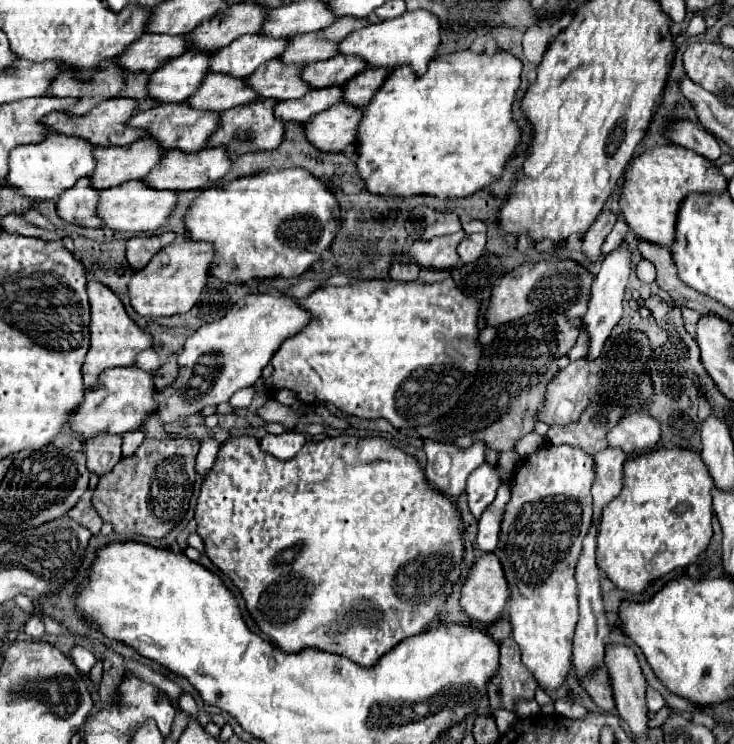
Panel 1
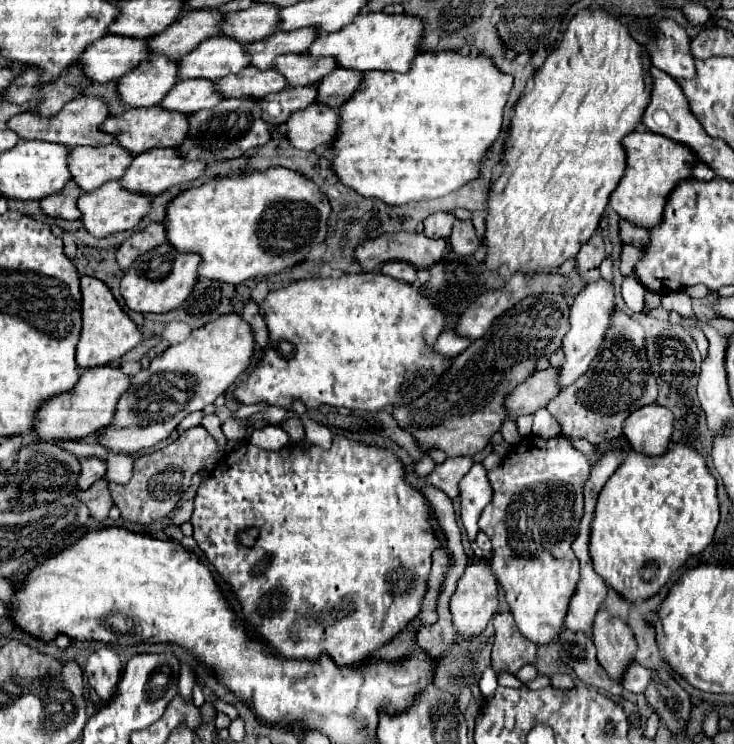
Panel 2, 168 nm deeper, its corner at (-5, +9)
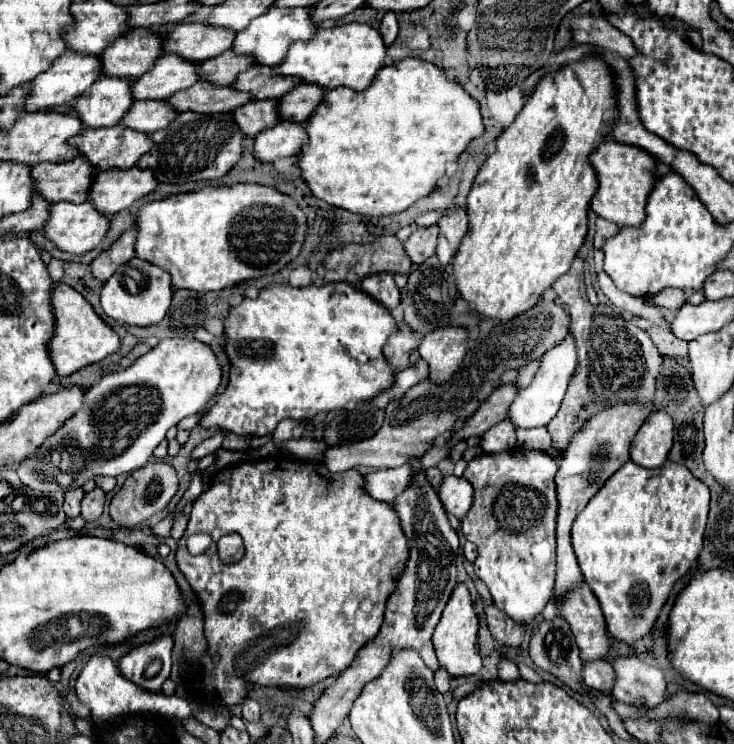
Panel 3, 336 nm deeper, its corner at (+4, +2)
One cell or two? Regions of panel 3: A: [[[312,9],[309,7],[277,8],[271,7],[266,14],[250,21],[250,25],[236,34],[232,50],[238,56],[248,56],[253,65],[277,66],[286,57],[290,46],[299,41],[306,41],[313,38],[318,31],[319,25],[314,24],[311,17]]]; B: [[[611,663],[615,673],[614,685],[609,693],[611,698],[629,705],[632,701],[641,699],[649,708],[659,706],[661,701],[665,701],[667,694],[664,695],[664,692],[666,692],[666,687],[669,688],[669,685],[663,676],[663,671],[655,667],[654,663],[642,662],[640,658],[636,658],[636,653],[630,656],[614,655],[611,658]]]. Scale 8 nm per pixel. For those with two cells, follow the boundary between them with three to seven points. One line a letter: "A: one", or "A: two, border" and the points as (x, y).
A: one
B: one

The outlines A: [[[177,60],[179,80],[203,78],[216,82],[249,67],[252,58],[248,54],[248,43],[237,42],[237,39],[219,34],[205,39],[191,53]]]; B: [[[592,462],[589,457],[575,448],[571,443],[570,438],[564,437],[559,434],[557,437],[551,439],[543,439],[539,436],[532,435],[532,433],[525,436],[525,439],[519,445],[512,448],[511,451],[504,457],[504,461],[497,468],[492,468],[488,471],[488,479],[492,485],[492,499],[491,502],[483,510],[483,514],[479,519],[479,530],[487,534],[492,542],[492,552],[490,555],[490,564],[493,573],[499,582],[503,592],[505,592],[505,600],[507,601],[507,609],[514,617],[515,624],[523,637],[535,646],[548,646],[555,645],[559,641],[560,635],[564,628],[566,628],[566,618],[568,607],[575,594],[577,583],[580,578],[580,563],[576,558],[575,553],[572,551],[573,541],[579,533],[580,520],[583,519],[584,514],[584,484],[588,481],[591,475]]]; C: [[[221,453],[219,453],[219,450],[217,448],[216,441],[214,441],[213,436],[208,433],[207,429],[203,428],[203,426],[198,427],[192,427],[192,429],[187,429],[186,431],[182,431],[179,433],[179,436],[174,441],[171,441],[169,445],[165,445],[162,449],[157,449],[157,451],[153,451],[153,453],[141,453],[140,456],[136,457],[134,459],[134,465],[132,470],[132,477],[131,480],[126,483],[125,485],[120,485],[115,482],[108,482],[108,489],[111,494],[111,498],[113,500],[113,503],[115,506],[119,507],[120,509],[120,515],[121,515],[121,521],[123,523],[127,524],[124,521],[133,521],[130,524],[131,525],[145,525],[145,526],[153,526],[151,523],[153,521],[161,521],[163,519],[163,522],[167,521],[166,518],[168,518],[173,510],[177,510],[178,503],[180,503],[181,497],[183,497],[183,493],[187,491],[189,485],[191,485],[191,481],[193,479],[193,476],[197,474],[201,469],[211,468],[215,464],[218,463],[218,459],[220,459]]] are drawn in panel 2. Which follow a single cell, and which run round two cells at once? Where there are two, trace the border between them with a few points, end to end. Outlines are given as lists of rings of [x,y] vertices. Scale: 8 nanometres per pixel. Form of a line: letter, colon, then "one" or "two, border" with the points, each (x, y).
A: one
B: one
C: one

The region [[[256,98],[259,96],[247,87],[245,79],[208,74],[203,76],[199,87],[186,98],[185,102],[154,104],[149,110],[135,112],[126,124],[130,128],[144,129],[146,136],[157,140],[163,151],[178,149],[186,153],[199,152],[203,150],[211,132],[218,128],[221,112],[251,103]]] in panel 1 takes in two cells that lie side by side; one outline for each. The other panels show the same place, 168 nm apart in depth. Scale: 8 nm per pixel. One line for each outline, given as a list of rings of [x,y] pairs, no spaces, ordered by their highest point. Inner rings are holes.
[[[208,74],[203,76],[199,87],[186,98],[185,104],[195,111],[221,113],[235,106],[251,103],[256,98],[259,96],[247,87],[245,79]]]
[[[185,102],[154,104],[149,110],[138,111],[126,121],[127,126],[134,129],[144,129],[146,136],[158,141],[163,151],[178,149],[192,153],[203,150],[211,132],[219,126],[220,113],[195,111],[187,107]]]

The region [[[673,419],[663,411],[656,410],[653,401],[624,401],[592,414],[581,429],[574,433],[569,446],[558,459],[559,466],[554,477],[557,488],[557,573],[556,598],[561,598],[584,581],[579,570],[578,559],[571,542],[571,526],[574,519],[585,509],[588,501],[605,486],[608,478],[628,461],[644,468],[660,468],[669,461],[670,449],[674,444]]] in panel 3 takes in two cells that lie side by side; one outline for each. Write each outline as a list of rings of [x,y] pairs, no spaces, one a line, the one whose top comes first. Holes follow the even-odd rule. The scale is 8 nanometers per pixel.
[[[624,401],[609,406],[592,414],[581,429],[574,433],[569,446],[562,451],[558,459],[559,466],[554,477],[557,488],[557,573],[555,588],[556,598],[561,598],[571,589],[577,588],[584,581],[582,571],[579,570],[578,559],[571,542],[571,526],[574,519],[585,509],[588,501],[605,486],[608,478],[615,474],[628,461],[631,461],[630,444],[641,428],[643,421],[655,411],[653,401]]]
[[[655,410],[643,421],[630,444],[631,461],[644,468],[660,468],[669,461],[674,444],[673,419],[663,411]]]

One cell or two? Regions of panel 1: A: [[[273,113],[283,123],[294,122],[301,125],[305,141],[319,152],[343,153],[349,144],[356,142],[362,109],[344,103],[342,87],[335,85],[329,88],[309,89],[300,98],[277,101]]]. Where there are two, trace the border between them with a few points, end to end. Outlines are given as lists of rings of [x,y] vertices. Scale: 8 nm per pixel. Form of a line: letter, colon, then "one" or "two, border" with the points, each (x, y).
A: two, border (341, 101), (312, 115), (301, 125)

